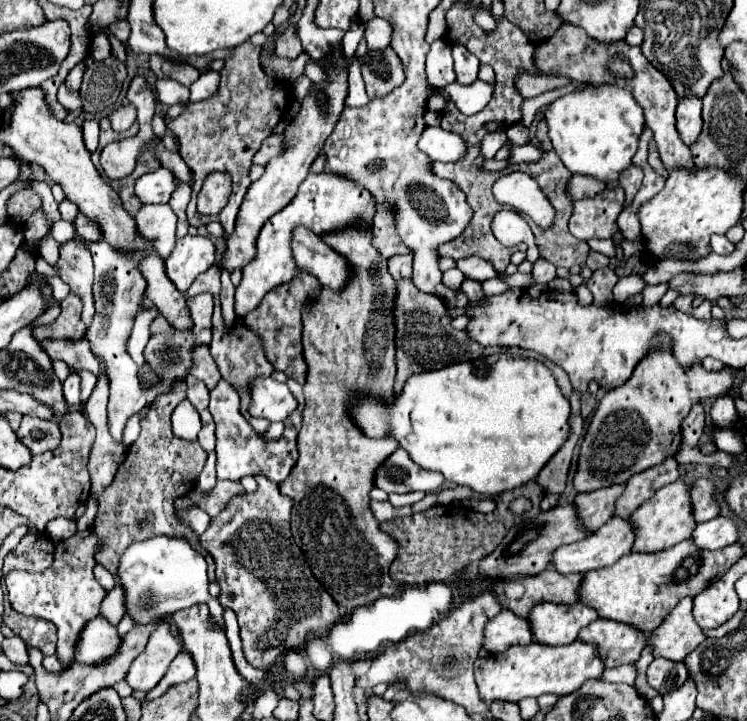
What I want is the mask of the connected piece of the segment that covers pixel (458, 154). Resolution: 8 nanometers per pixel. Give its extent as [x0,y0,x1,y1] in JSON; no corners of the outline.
[418,126,466,164]

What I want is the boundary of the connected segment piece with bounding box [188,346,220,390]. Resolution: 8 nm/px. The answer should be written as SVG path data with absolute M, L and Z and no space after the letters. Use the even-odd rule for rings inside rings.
M203 346L196 347L192 352L192 368L190 368L190 376L196 376L198 380L202 380L210 390L218 384L220 380L220 372L216 362L212 360L212 356L203 356Z

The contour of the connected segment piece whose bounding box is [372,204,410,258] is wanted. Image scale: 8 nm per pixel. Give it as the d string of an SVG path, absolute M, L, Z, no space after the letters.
M378 204L378 214L374 216L374 228L372 228L372 244L380 252L380 256L390 258L394 254L406 254L410 252L402 240L396 234L392 214L388 208L382 208Z

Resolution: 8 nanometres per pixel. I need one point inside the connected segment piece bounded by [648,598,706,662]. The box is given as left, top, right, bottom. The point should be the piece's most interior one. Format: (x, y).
(679, 635)

